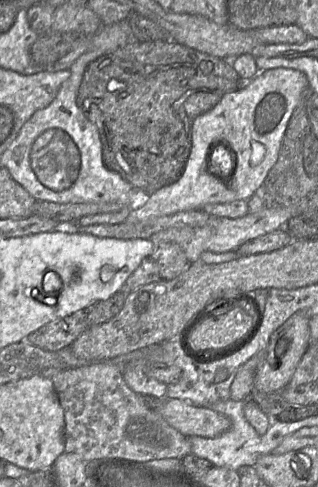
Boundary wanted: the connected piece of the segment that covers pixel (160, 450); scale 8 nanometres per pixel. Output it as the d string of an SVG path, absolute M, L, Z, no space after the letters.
M99 361L62 370L51 378L64 411L65 451L80 455L93 468L93 463L116 457L137 463L165 458L179 458L191 453L189 438L169 425L149 408L142 396L126 384L119 364Z

